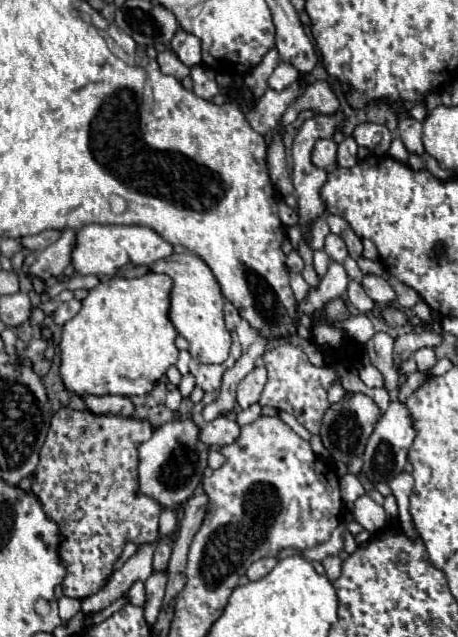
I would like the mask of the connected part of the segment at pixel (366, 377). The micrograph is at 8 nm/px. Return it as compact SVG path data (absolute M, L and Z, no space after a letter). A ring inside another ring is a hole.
M367 365L361 371L361 379L363 379L363 383L367 387L383 387L383 377L381 377L381 373L373 365Z

